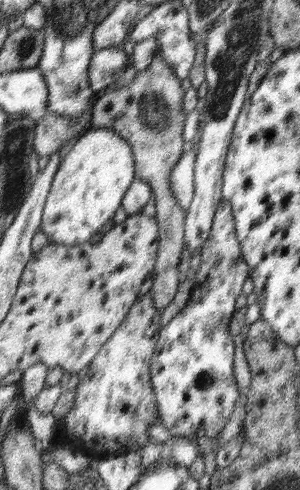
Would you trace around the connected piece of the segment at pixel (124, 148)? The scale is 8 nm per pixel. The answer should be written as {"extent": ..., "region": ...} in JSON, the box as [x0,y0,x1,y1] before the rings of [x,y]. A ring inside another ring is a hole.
{"extent":[40,128,135,246],"region":[[[91,128],[74,141],[72,149],[64,155],[56,170],[43,206],[40,231],[51,243],[68,244],[68,246],[95,240],[100,233],[100,228],[112,219],[121,207],[125,192],[135,179],[135,159],[128,142],[112,130]]]}

